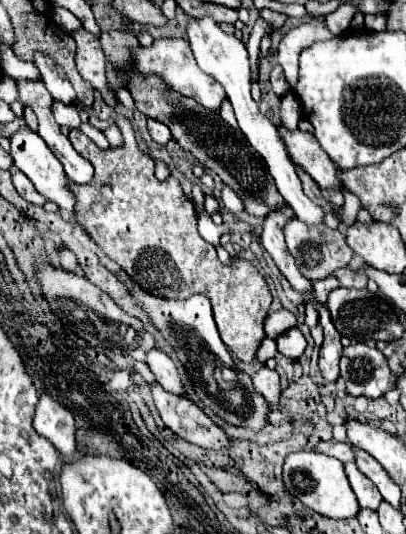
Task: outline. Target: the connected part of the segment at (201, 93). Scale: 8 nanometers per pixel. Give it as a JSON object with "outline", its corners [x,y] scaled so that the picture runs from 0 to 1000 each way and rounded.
{"outline":[[[384,73],[374,88],[345,88],[330,99],[330,122],[325,122],[325,129],[315,129],[300,140],[300,155],[310,152],[310,144],[320,137],[340,137],[340,140],[394,140],[438,174],[493,189],[507,204],[522,204],[522,208],[537,208],[542,204],[542,193],[557,182],[557,174],[542,163],[542,155],[532,155],[532,148],[522,148],[512,137],[493,133],[493,125],[483,122],[483,110],[478,110],[473,92],[463,88],[463,77],[458,73]]]}

